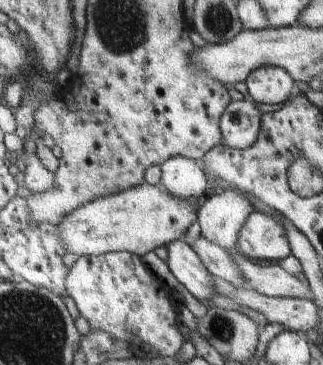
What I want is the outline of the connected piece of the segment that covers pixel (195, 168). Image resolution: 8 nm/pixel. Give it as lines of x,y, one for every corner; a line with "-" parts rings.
173,157
162,164
161,186
185,200
202,201
211,192
201,163
185,157

